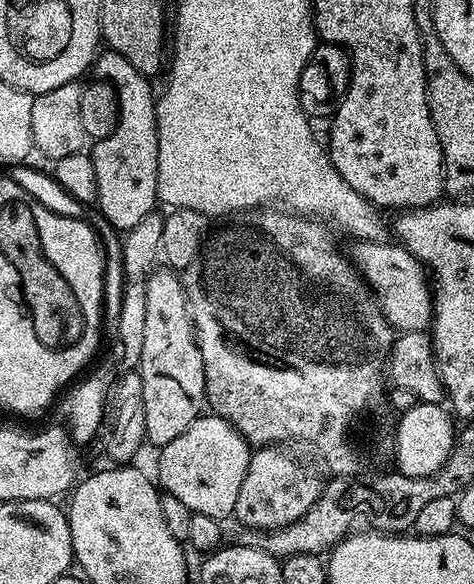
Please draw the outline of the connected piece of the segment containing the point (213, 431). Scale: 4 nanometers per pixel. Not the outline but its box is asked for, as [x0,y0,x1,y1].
[157,414,251,522]

